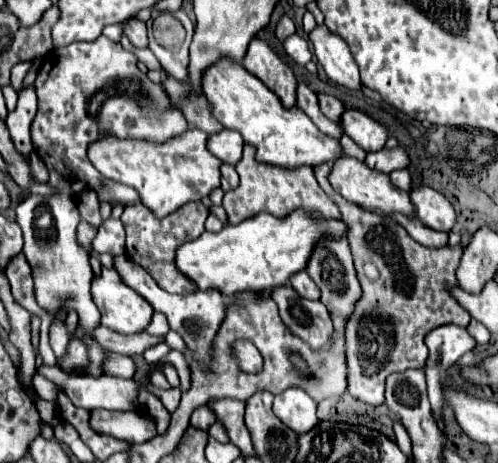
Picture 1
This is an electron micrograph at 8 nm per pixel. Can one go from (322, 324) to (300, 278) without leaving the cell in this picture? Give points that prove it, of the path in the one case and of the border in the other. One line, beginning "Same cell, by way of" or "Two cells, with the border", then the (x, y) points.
Two cells, with the border (289, 284), (301, 296), (304, 296), (306, 299), (320, 300)

